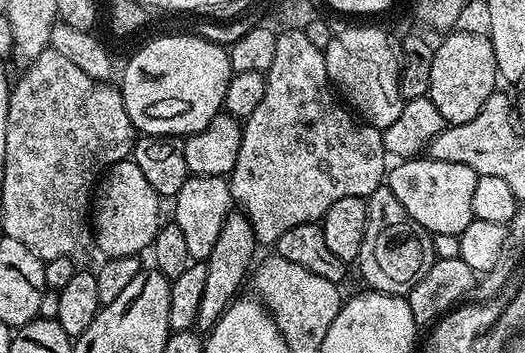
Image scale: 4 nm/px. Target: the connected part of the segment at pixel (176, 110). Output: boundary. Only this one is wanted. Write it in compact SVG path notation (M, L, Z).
M195 32L190 34L163 34L160 38L151 38L127 63L123 66L123 86L121 85L121 93L123 103L125 104L125 112L129 116L132 126L140 135L162 134L164 136L190 136L201 132L201 128L205 128L209 124L209 120L213 120L223 110L223 101L225 100L225 92L229 88L229 80L233 73L229 64L229 56L227 55L228 47L219 45L209 41L209 39L201 38Z

